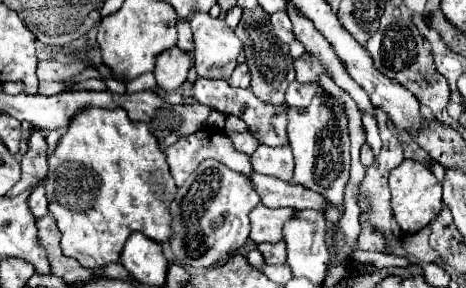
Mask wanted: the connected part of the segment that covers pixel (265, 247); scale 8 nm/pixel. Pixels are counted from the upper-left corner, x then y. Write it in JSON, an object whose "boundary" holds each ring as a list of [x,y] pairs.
{"boundary":[[[284,242],[258,244],[258,250],[262,252],[266,264],[284,264],[286,262],[286,244]]]}

